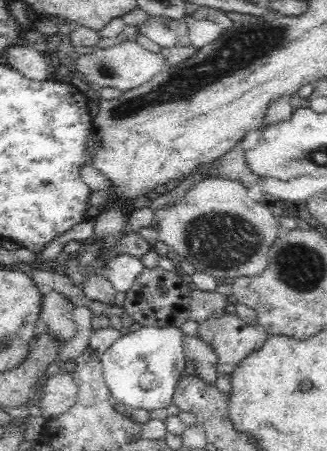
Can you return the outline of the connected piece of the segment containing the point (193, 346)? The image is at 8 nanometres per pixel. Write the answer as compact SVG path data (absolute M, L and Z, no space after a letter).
M187 336L184 339L183 357L190 359L197 373L206 383L217 380L218 356L210 345L197 336Z

